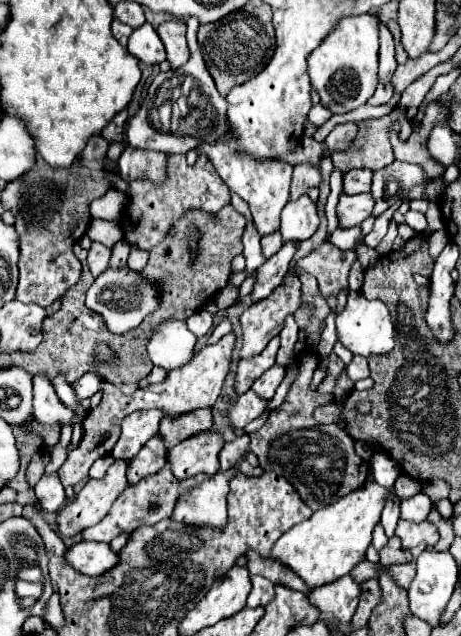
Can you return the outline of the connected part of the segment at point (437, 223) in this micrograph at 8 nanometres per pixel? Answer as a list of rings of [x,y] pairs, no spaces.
[[[429,202],[428,210],[425,213],[425,217],[428,223],[428,226],[433,229],[433,231],[437,231],[439,229],[445,228],[445,221],[442,217],[442,214],[439,213],[441,212],[441,209],[439,205],[434,205],[438,204],[436,202]]]

